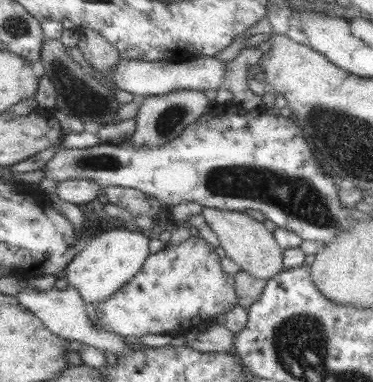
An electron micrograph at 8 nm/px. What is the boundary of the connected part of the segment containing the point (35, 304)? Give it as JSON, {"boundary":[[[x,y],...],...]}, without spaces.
{"boundary":[[[67,286],[66,290],[60,290],[54,287],[50,291],[39,291],[31,287],[18,294],[20,301],[31,309],[39,318],[45,321],[45,324],[53,333],[59,334],[67,341],[79,341],[83,345],[92,346],[101,351],[112,352],[117,358],[127,354],[133,345],[126,343],[123,337],[117,333],[107,332],[99,328],[95,322],[89,319],[85,308],[87,303],[81,298],[79,289],[76,286]]]}

